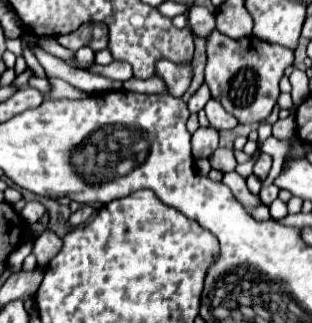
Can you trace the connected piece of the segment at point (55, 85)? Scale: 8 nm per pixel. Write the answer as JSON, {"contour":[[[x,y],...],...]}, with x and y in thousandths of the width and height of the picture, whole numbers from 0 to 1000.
{"contour":[[[154,238],[160,251],[160,288],[147,294],[147,307],[224,307],[224,313],[250,313],[250,307],[276,307],[276,300],[295,300],[288,288],[276,282],[256,282],[244,269],[231,269],[224,257],[199,251],[199,245],[179,245],[179,238]]]}

